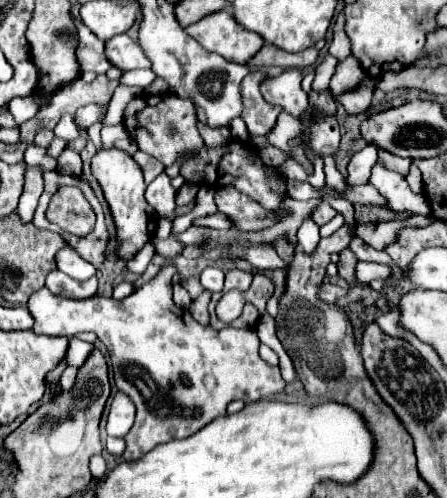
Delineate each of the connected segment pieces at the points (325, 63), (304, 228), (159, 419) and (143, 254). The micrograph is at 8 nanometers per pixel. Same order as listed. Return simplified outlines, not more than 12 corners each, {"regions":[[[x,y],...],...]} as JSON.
{"regions":[[[326,54],[316,66],[314,90],[326,90],[336,58]],[[308,218],[298,230],[298,244],[314,254],[320,242],[318,226]],[[28,300],[34,334],[94,332],[136,406],[124,460],[286,388],[254,328],[174,304],[124,300]],[[152,242],[136,252],[126,264],[134,274],[142,274],[156,254]]]}

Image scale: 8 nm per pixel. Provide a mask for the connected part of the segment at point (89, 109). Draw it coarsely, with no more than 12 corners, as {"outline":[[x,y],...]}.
{"outline":[[98,104],[78,108],[74,122],[78,130],[98,122]]}

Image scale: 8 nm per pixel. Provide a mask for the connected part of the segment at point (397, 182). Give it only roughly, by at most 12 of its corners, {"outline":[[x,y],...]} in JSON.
{"outline":[[374,164],[368,180],[392,212],[430,214],[404,176]]}

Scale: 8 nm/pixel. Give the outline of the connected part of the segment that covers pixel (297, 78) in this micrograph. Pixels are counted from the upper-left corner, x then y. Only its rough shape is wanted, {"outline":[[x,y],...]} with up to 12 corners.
{"outline":[[292,68],[262,84],[270,104],[304,110],[302,72]]}

